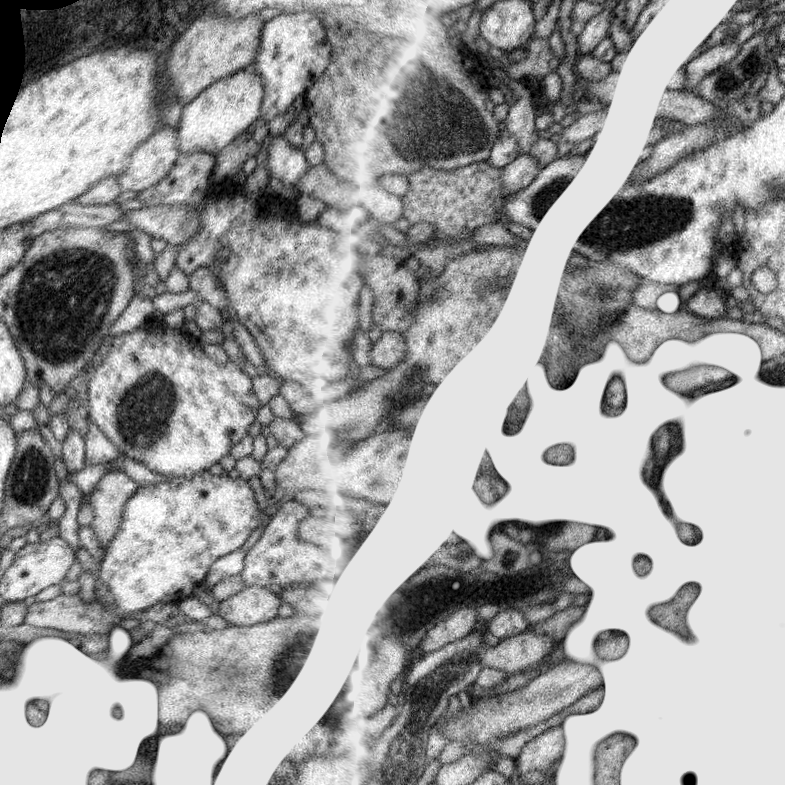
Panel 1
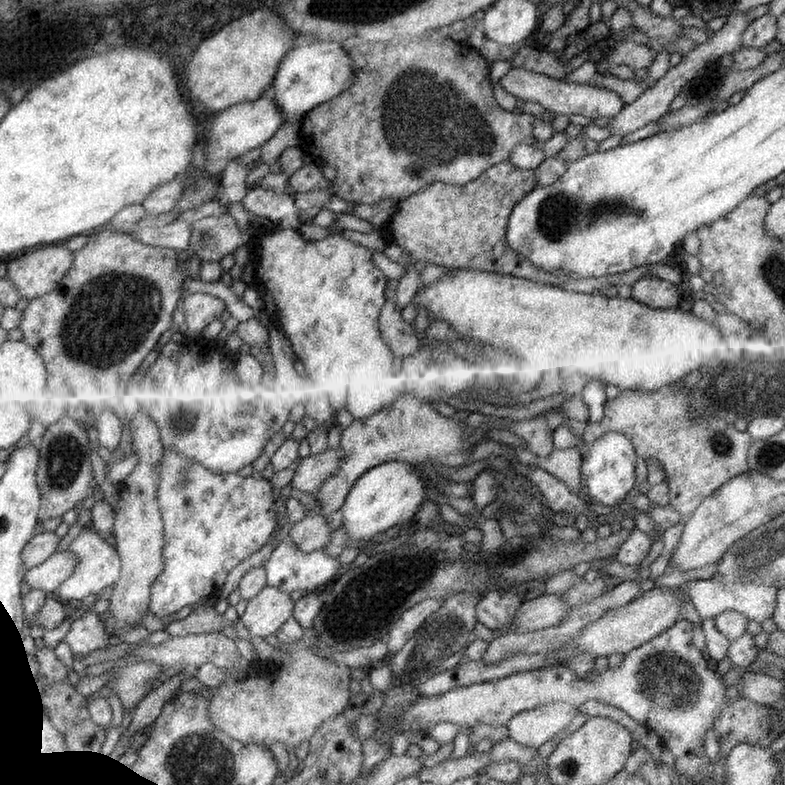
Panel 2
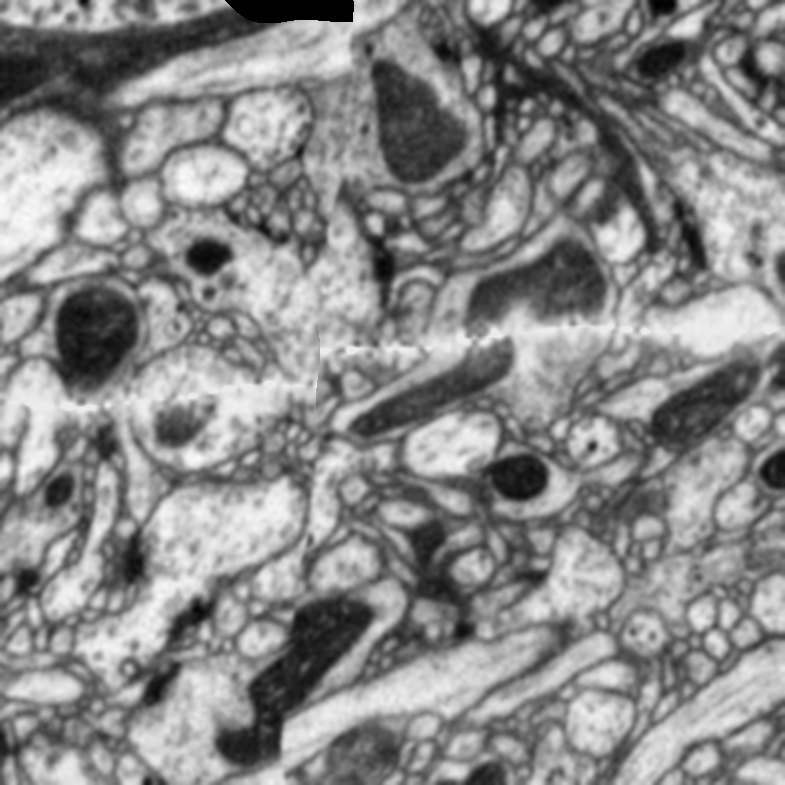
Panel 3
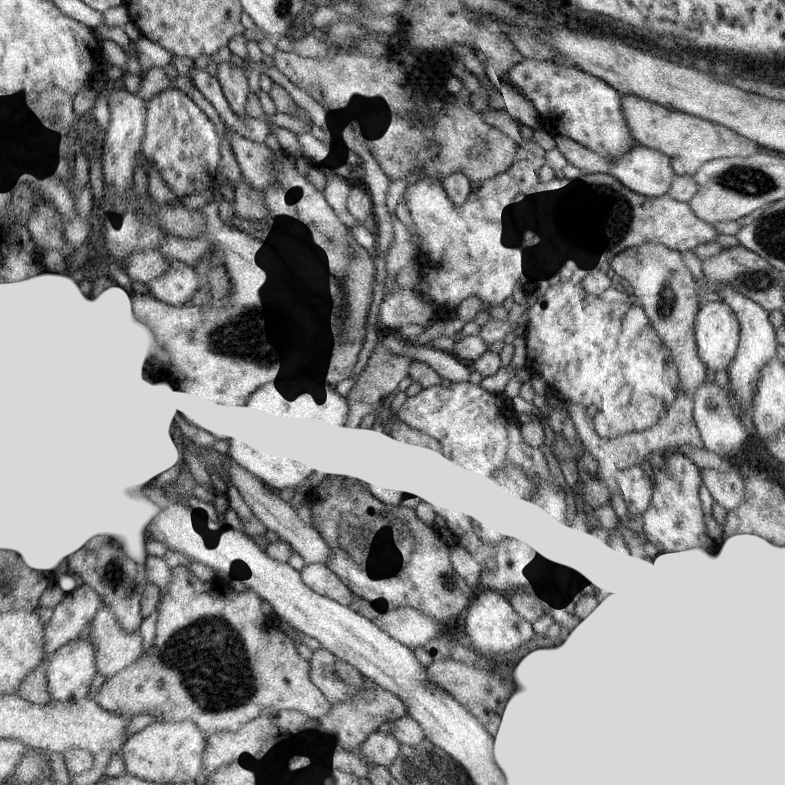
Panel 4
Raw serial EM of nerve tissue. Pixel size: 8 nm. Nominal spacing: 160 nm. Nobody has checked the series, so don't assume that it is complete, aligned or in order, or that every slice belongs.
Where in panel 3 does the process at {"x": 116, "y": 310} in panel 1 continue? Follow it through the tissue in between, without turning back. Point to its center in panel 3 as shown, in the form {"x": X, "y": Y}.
{"x": 95, "y": 329}

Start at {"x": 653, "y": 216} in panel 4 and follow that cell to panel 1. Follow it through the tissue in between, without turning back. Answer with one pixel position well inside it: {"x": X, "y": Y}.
{"x": 302, "y": 297}

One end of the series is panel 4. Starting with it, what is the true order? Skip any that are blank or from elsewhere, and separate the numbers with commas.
4, 3, 1, 2

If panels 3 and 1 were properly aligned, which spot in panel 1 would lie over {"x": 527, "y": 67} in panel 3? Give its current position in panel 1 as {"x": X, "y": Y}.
{"x": 544, "y": 90}

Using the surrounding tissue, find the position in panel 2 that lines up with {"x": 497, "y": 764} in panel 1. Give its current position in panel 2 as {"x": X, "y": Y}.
{"x": 485, "y": 740}

